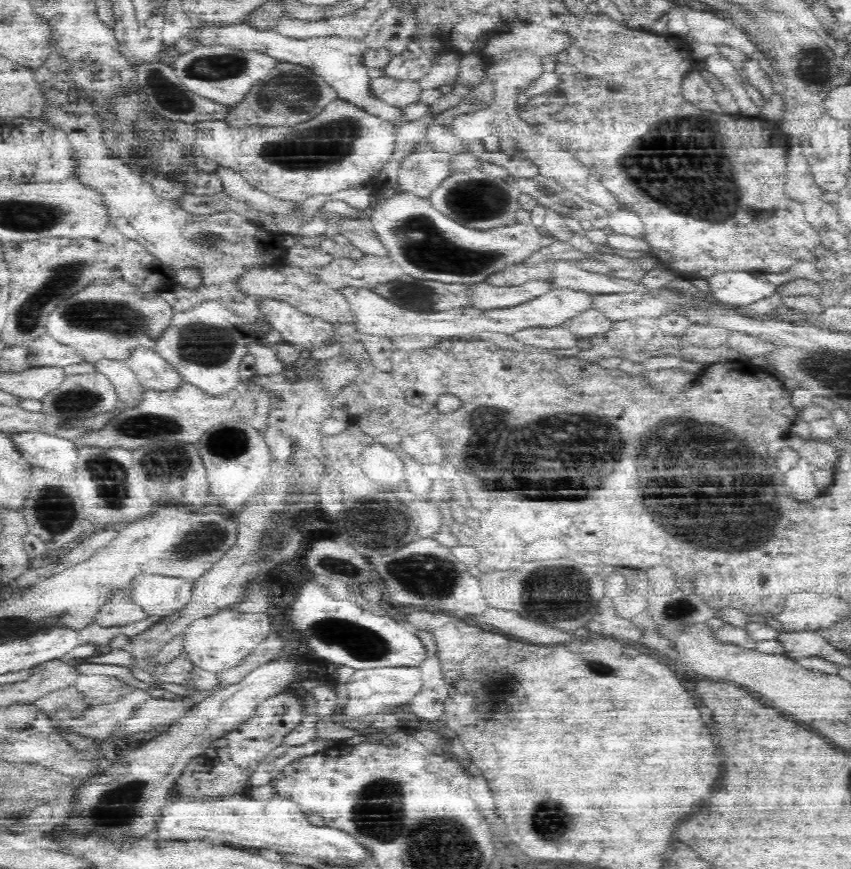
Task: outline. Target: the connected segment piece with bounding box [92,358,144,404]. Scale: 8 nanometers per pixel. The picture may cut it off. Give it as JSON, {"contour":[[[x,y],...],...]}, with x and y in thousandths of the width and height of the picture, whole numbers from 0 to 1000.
{"contour":[[[118,412],[110,420],[110,428],[122,432],[132,441],[143,465],[157,465],[168,449],[162,434],[150,423],[146,414]]]}

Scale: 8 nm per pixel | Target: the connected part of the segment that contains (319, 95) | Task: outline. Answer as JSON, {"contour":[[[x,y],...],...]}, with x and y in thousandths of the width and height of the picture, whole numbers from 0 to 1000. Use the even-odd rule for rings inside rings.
{"contour":[[[331,70],[331,76],[318,81],[317,87],[306,97],[303,104],[294,106],[286,119],[271,123],[264,142],[275,148],[295,145],[342,147],[367,138],[395,115],[398,115],[396,107],[362,77]]]}

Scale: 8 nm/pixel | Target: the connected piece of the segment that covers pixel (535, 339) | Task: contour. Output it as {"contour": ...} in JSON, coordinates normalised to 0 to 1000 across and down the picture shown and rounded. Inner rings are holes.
{"contour":[[[662,374],[620,376],[603,384],[609,391],[623,394],[638,404],[659,403],[662,400],[677,400],[679,389]]]}

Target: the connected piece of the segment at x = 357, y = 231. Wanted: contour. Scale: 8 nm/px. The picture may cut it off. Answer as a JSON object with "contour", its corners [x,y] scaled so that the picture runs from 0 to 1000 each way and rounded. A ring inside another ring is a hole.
{"contour":[[[378,239],[371,245],[381,249],[384,265],[398,266],[408,272],[416,283],[420,283],[428,293],[457,295],[457,288],[445,273],[436,252],[407,252],[394,247],[383,247]]]}

